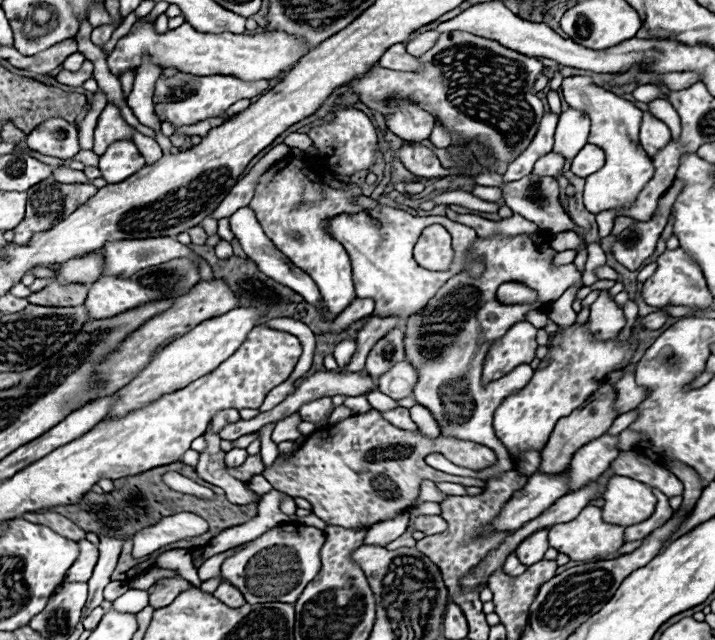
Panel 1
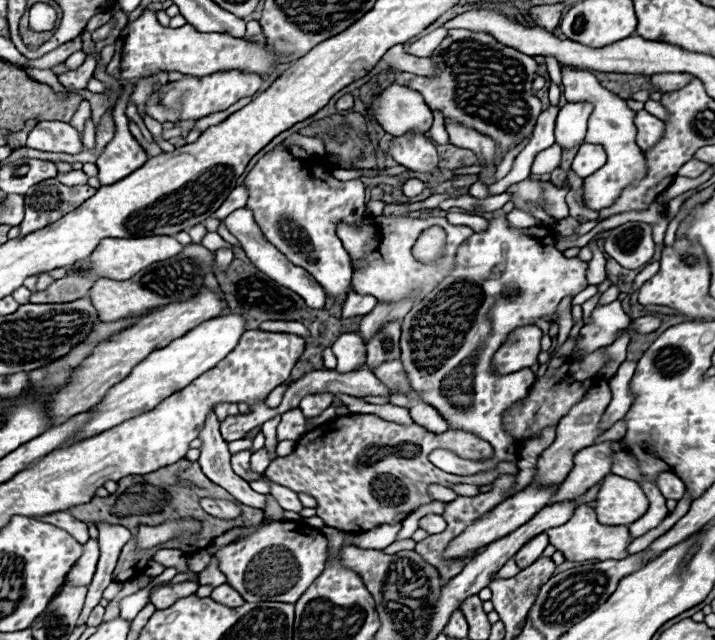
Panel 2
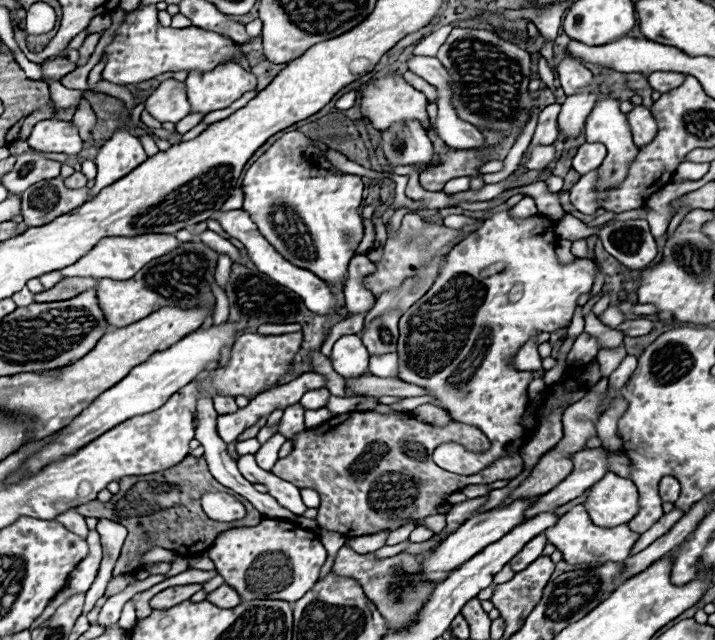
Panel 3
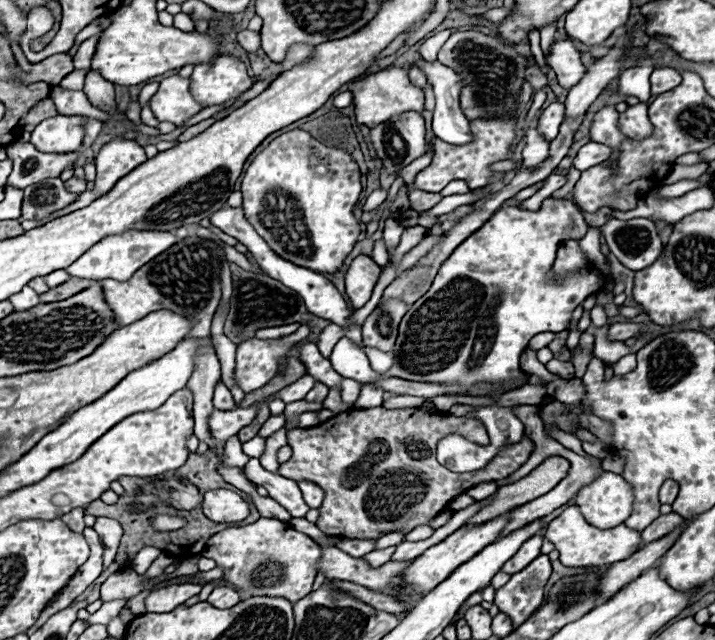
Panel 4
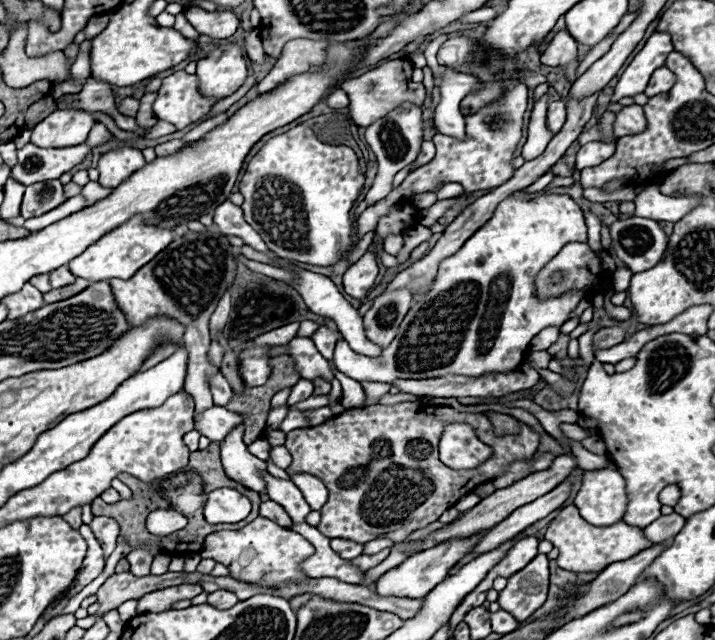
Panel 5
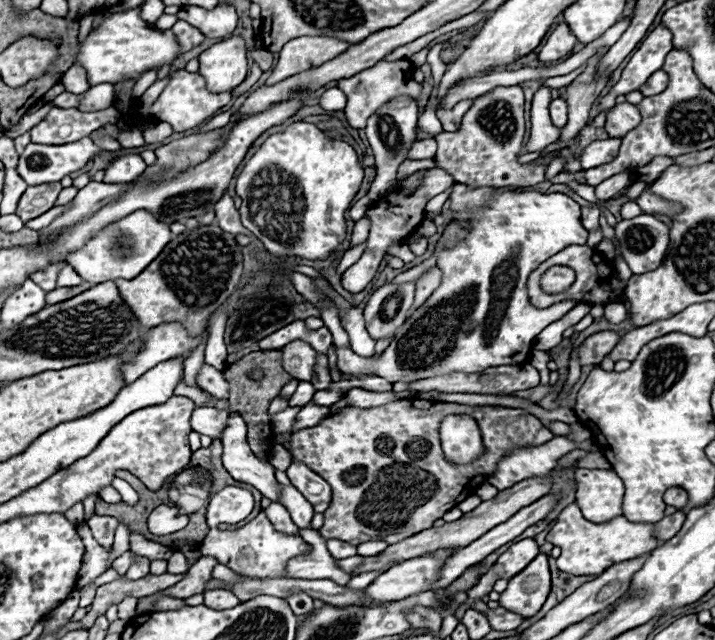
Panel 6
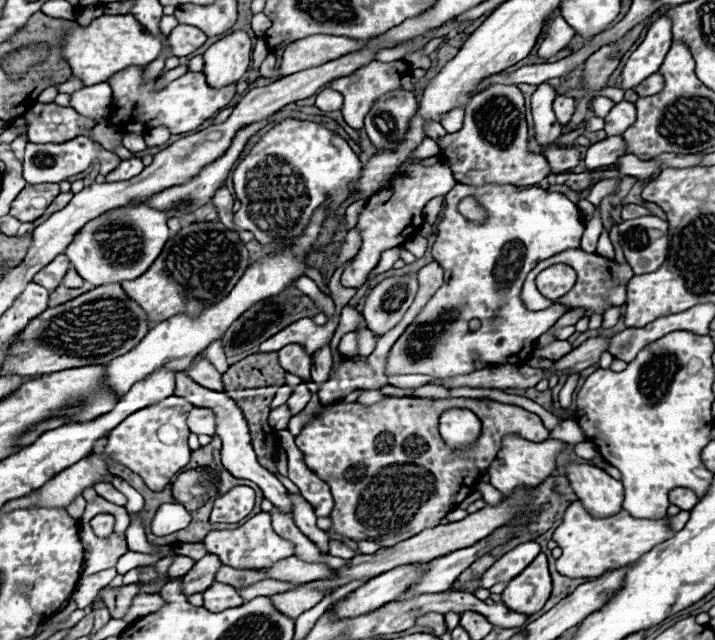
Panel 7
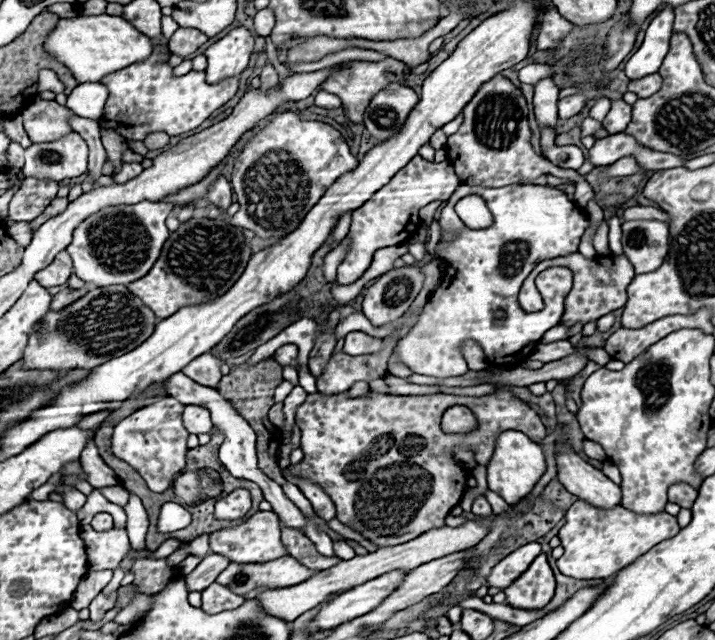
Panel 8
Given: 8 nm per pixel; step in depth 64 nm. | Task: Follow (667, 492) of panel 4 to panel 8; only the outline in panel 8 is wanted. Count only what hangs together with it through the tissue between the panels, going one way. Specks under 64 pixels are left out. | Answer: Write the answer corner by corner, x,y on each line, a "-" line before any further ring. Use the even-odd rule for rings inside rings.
674,484
668,488
668,500
678,504
680,508
692,508
698,492
688,484

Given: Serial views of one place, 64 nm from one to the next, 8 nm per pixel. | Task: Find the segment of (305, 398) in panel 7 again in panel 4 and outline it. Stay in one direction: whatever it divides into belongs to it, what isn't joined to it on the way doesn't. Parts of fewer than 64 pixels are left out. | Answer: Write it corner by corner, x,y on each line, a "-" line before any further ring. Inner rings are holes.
302,376
302,378
298,378
294,384
290,384
290,386
286,386
286,388
282,388
280,392
276,392
276,394
272,394
270,398
274,400
274,398
280,398
280,400
284,400
286,404
290,404
290,402
296,402
296,400
304,400
304,396
312,390
312,386
316,384
318,380
316,378
312,378
312,376

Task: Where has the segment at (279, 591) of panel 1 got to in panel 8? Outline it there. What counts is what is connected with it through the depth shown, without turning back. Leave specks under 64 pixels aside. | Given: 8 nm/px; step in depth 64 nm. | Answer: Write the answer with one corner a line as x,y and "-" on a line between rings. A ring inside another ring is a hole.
256,512
236,528
224,528
210,534
210,552
228,558
234,564
262,564
288,556
286,546
280,542
278,516
274,512

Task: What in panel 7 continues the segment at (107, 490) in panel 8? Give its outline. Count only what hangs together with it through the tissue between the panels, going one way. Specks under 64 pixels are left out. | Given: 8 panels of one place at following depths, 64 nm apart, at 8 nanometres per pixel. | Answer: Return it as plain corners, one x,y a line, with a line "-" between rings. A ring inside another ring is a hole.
98,484
98,486
94,486
94,490
98,492
98,496
102,496
104,500
108,500
108,502
112,502
116,506
124,506
126,504
126,496
120,494
112,484

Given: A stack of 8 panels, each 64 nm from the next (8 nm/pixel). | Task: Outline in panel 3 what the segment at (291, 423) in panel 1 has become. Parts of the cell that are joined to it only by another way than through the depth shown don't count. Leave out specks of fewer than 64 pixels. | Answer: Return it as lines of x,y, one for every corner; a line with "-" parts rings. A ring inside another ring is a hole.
300,404
286,408
284,416
278,424
278,434
282,434
284,438
292,438
294,434
302,432
304,428
306,428
304,426
304,408

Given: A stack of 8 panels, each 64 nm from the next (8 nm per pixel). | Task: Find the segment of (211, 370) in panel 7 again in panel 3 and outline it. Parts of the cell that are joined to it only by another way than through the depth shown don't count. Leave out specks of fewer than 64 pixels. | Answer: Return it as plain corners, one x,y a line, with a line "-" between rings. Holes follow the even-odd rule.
216,396
214,398
214,408
218,414
232,414
238,410
236,402
230,400
230,396

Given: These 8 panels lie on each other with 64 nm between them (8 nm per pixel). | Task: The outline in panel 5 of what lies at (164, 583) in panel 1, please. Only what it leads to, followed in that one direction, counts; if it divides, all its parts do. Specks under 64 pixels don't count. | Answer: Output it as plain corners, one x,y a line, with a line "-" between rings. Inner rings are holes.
180,584
180,586
170,586
170,588
162,588
162,590
144,594
138,600
138,614
142,614
142,612
166,612
172,608
174,602
192,600
200,592
202,592
202,588
198,584

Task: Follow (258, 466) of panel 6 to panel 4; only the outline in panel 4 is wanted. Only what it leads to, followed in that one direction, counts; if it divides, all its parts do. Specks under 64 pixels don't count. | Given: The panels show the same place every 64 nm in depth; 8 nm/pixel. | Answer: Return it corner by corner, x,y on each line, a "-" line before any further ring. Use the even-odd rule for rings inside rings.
236,436
224,444
224,460
226,460
226,464
234,464
238,468
242,468
242,464
246,464
248,456
242,452
240,446
242,446
242,442

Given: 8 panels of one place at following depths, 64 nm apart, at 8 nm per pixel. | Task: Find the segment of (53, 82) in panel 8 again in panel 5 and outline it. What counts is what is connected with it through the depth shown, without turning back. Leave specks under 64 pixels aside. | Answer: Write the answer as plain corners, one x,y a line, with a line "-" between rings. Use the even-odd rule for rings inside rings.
84,40
80,44
80,52
72,64
72,70
70,70
70,78
78,78
82,84
86,82
86,78
90,76
90,58
88,58
88,52
90,52
90,40

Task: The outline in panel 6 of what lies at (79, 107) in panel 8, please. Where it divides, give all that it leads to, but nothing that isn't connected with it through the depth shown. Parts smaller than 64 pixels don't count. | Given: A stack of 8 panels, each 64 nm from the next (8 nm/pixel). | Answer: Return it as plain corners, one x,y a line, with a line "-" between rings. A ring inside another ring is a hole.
98,84
98,86
92,86
86,96
82,98
82,106
80,110
102,110
102,108
108,108
114,104
114,86
110,84

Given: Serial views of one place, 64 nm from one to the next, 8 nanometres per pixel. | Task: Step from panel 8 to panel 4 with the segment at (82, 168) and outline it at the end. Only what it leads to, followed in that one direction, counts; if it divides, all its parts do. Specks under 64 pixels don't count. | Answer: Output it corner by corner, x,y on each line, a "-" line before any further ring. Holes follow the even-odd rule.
14,142
8,146
8,156
14,160
14,170
8,176
8,186
22,190
46,178
60,176
62,170
76,162
78,152
48,154
36,150
30,142

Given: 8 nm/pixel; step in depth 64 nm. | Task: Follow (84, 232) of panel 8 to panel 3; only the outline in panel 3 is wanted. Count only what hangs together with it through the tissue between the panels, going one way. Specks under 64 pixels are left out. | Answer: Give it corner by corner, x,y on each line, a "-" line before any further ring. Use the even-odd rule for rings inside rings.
110,236
106,240
100,240
92,252
82,256
76,264
70,268
58,270
62,276
82,276
82,278
112,278
112,280
130,280
140,268
144,268
150,260
156,260
160,256
166,256
168,252
178,248
178,240
174,236

